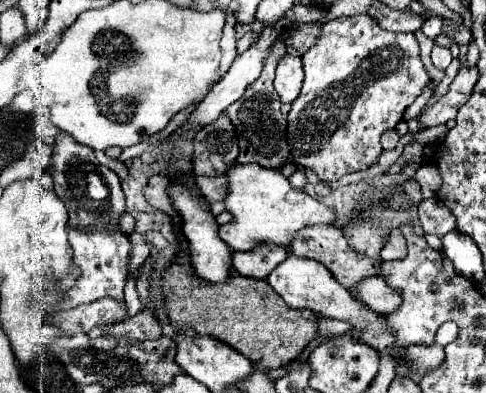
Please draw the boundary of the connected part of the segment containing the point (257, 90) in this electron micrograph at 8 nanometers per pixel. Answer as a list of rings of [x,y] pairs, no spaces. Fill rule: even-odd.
[[[275,40],[273,50],[265,62],[265,68],[261,76],[245,90],[245,94],[233,102],[225,112],[233,120],[237,134],[239,134],[239,158],[237,162],[249,164],[255,162],[265,168],[281,168],[289,160],[289,144],[287,144],[287,120],[281,114],[281,100],[273,88],[275,68],[279,60],[285,56],[285,44],[281,40]]]

